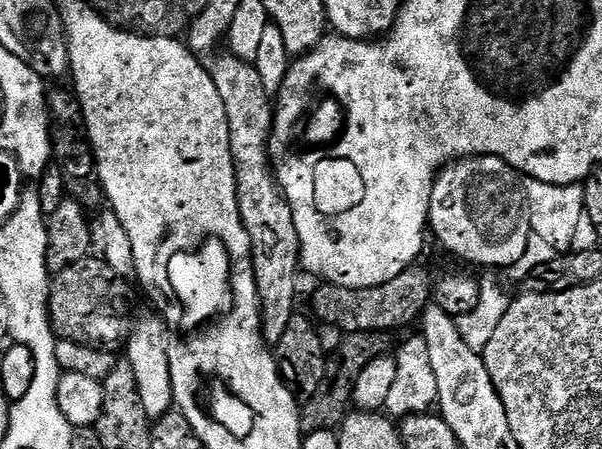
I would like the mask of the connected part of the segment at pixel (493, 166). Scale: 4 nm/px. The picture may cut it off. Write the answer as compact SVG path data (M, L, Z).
M475 155L468 159L456 160L441 168L436 181L433 182L433 192L431 193L431 201L429 202L429 222L431 235L438 239L447 250L453 255L458 255L461 259L466 259L469 263L478 263L481 267L502 267L508 269L514 263L523 257L523 253L527 253L527 241L529 236L533 234L532 225L529 224L529 209L526 199L526 188L523 186L523 179L518 172L513 170L513 166L507 161L503 161L494 155Z

